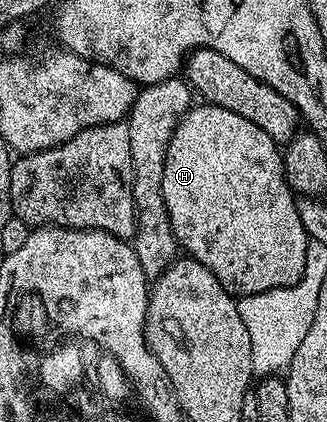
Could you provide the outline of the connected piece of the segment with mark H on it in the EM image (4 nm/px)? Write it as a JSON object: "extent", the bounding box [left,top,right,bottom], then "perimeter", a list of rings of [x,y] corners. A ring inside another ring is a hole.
{"extent":[157,95,304,293],"perimeter":[[[193,95],[182,101],[179,107],[178,105],[175,107],[166,127],[163,129],[162,138],[159,140],[157,197],[160,198],[162,221],[168,230],[170,240],[181,255],[182,252],[186,255],[183,257],[187,261],[199,264],[210,275],[212,282],[216,282],[227,293],[243,292],[269,284],[292,282],[300,274],[304,229],[300,215],[300,204],[297,204],[296,195],[288,186],[286,175],[282,169],[283,153],[280,151],[279,145],[272,143],[257,126],[248,122],[248,118],[244,118],[244,114],[236,114],[232,110],[228,110],[228,106],[220,106],[220,102],[216,102],[207,96]]]}

